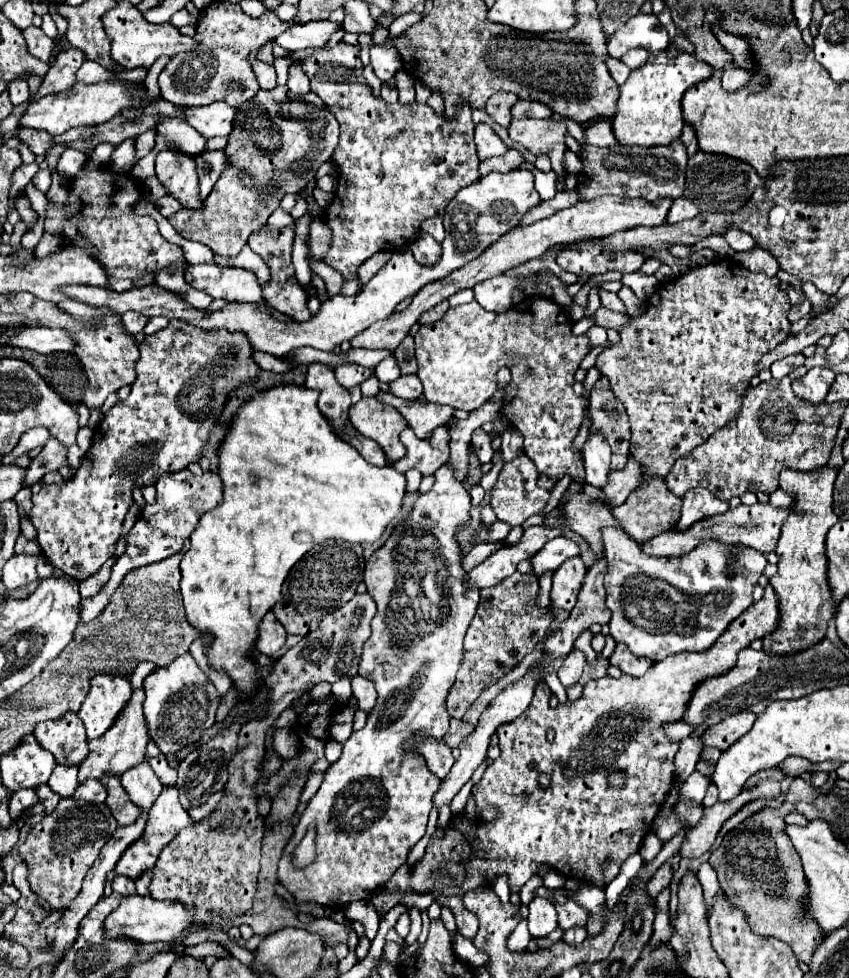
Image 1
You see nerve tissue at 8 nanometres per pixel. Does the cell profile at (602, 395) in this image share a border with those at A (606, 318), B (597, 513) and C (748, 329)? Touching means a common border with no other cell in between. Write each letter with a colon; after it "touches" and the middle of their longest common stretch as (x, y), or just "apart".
A: apart
B: apart
C: touches (624, 408)

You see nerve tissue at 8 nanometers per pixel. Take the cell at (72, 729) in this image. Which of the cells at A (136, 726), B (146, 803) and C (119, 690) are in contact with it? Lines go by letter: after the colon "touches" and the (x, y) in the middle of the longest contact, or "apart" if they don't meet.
A: touches (87, 754)
B: apart
C: touches (83, 725)

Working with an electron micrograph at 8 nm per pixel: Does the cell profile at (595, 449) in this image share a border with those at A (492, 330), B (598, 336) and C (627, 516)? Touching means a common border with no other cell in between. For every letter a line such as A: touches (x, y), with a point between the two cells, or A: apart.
A: touches (583, 466)
B: apart
C: apart

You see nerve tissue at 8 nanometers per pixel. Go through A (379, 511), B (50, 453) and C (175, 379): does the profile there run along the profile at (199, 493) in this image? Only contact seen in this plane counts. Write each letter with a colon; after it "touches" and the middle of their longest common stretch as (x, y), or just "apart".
A: touches (214, 507)
B: apart
C: touches (167, 472)

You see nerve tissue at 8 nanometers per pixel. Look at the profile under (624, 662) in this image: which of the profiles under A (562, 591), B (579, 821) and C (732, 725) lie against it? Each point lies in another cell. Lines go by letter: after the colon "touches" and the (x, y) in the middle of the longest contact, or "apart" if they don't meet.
A: apart
B: touches (636, 675)
C: apart

